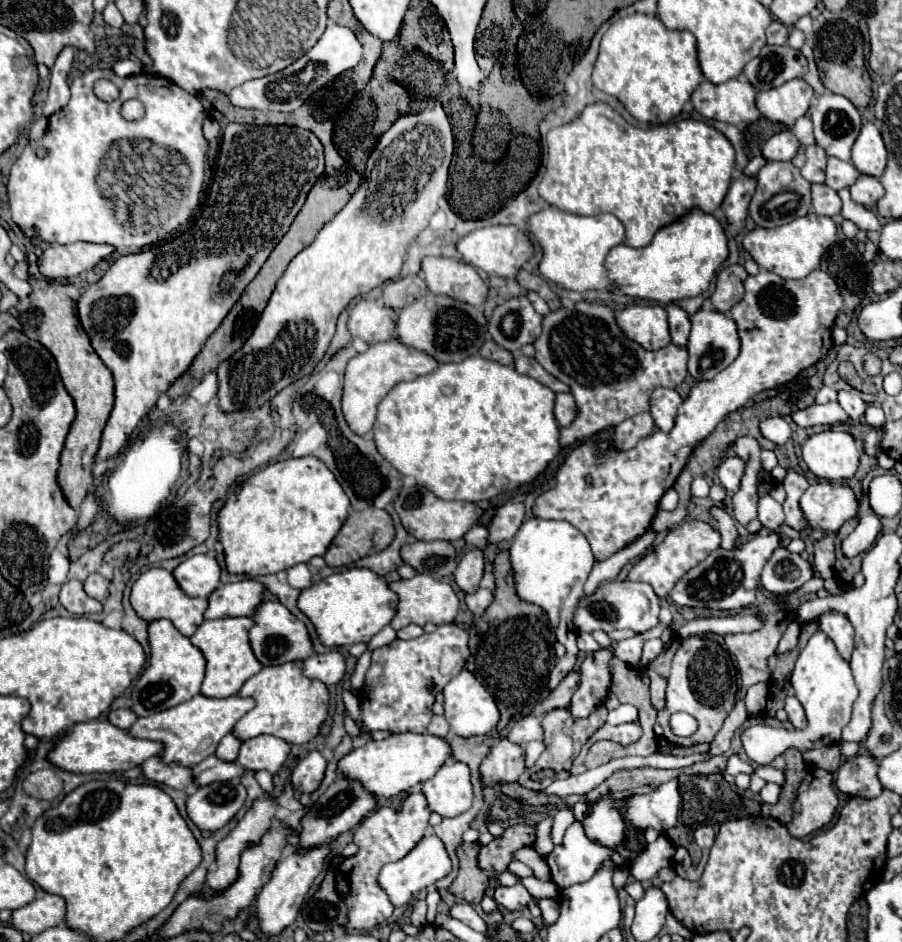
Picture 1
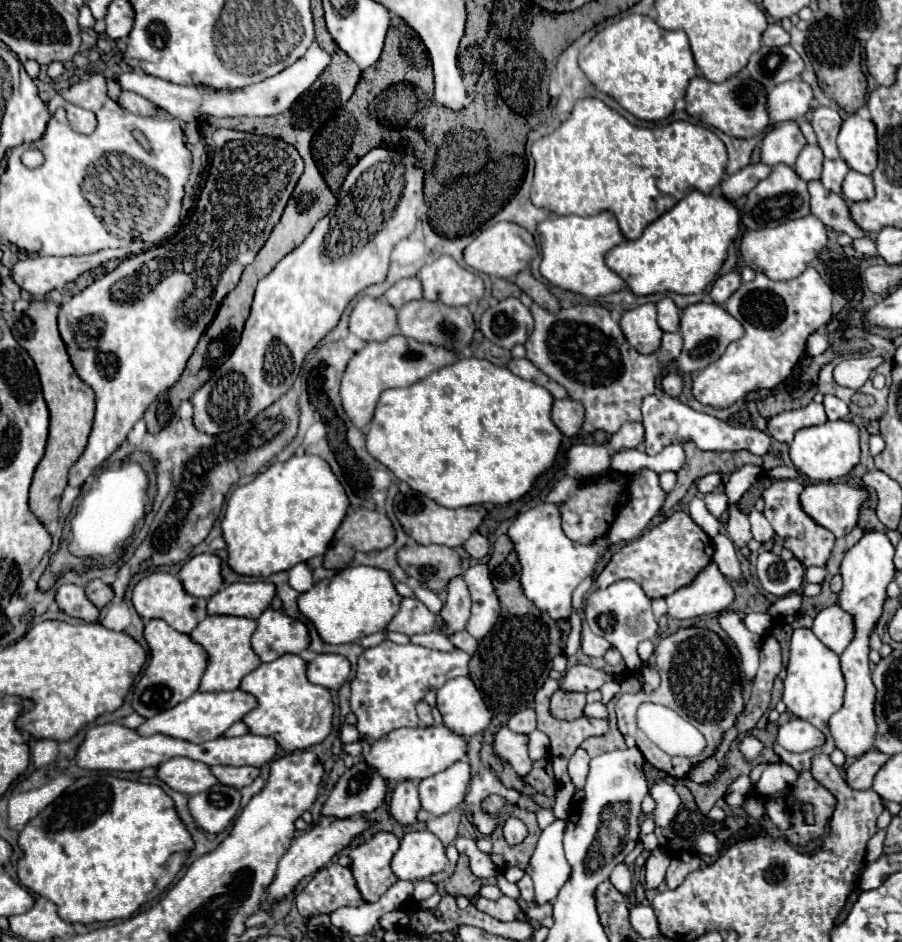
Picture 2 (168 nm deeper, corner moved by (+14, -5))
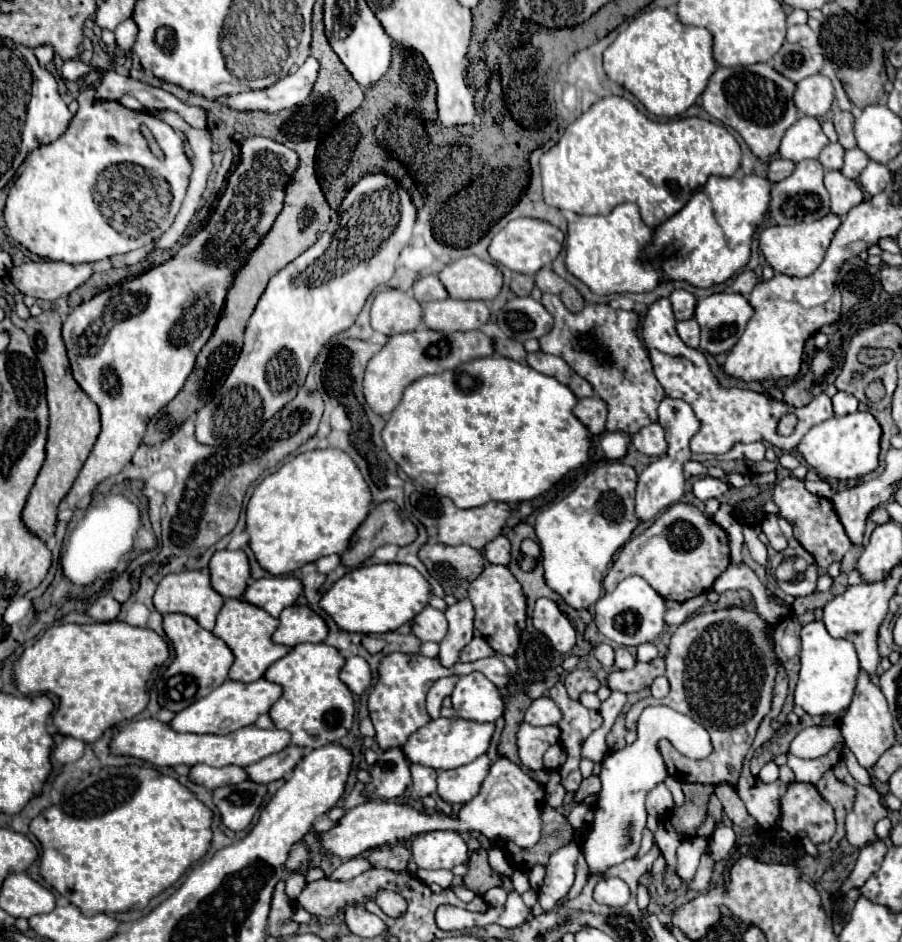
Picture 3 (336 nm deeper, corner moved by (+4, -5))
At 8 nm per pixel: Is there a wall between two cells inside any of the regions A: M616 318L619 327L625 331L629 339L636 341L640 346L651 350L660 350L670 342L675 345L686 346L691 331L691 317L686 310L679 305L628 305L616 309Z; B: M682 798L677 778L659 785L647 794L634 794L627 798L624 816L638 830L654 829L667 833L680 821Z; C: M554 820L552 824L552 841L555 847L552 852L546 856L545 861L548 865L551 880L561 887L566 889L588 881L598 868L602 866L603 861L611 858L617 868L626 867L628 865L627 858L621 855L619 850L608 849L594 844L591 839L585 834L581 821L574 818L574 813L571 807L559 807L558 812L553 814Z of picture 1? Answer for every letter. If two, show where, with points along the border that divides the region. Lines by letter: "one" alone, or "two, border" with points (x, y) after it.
A: two, border (666, 307), (668, 324), (671, 341)
B: one
C: two, border (575, 820), (564, 831), (561, 841), (555, 845)

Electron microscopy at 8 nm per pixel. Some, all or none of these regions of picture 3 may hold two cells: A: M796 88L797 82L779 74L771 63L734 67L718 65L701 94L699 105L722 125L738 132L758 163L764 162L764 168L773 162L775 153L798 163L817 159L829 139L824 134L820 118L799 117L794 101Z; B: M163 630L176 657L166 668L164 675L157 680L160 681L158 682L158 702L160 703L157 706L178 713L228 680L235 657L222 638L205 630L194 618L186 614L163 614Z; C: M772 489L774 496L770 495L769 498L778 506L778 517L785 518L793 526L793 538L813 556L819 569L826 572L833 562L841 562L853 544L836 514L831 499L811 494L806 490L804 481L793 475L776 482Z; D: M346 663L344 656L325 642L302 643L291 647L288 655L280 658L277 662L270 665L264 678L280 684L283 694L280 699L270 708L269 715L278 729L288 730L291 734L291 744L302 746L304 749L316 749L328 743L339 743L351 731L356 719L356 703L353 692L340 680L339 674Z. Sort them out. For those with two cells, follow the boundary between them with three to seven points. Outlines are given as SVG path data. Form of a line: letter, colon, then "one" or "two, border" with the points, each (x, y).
A: two, border (799, 117), (781, 137), (779, 152)
B: one
C: one
D: one

